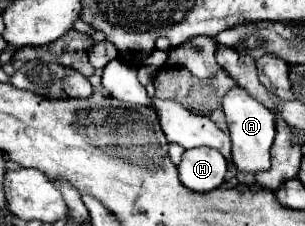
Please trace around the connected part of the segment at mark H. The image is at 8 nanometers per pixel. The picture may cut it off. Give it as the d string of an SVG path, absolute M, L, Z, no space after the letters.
M195 147L183 153L179 163L179 179L191 191L213 191L217 189L227 173L225 157L211 147Z

